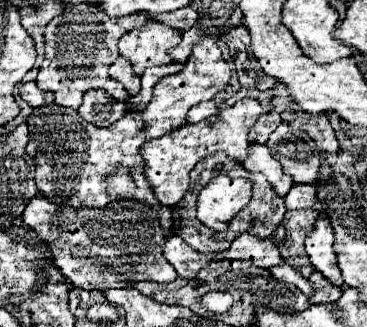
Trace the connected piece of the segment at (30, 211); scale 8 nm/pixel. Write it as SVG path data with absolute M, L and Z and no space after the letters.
M42 195L30 199L24 209L24 225L28 225L52 251L56 267L62 275L82 289L114 289L128 287L136 281L172 283L174 267L162 257L166 235L158 215L138 201L114 201L102 209L58 207Z

